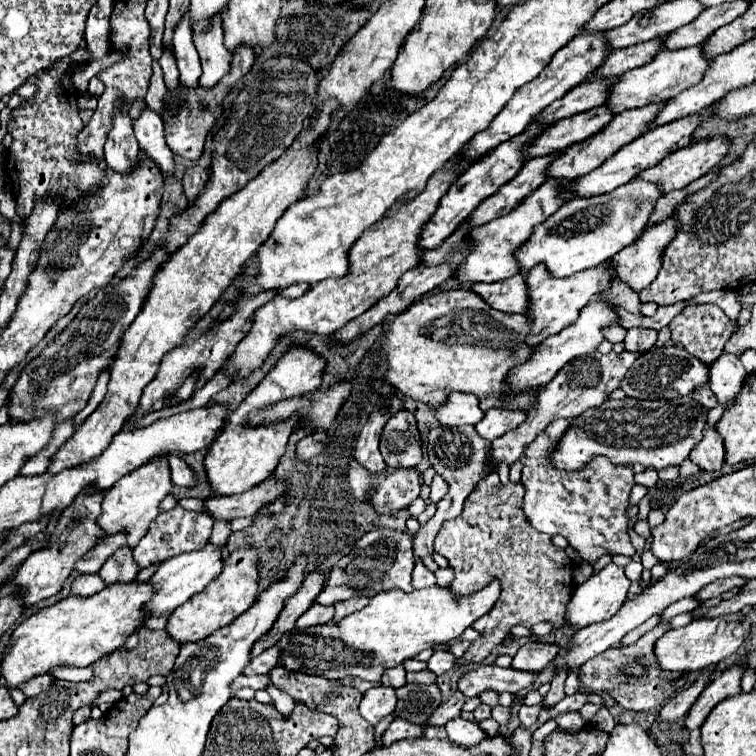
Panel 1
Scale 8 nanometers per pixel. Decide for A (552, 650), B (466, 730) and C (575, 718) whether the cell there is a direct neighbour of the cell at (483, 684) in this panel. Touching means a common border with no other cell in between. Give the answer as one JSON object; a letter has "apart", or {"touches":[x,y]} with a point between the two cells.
{"A":{"touches":[524,670]},"B":"apart","C":"apart"}

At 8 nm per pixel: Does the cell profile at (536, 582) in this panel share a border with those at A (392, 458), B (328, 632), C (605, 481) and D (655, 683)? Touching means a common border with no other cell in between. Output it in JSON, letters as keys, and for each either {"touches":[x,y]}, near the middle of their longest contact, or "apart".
{"A":"apart","B":{"touches":[478,590]},"C":{"touches":[526,516]},"D":"apart"}

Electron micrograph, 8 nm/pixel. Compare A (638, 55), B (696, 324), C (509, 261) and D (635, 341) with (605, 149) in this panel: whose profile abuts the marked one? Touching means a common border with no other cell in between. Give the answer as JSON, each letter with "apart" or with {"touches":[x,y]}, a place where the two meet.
{"A":"apart","B":"apart","C":{"touches":[556,180]},"D":"apart"}

